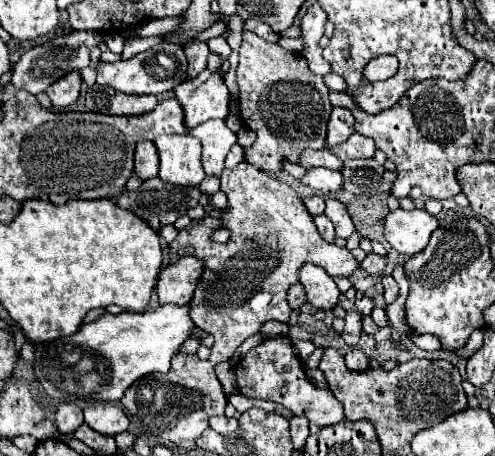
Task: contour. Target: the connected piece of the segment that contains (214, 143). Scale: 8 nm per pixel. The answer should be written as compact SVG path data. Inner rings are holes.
M208 120L192 128L192 136L202 142L202 168L206 176L220 176L224 170L224 158L236 142L236 134L224 124L224 120Z

